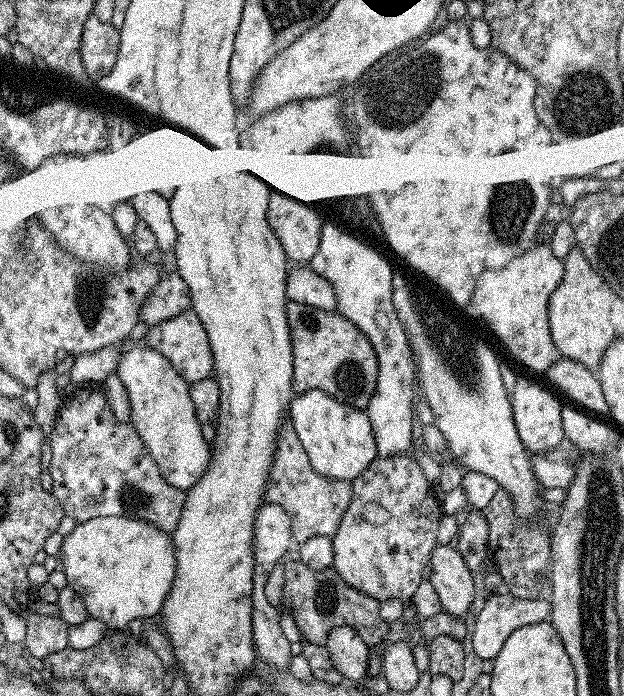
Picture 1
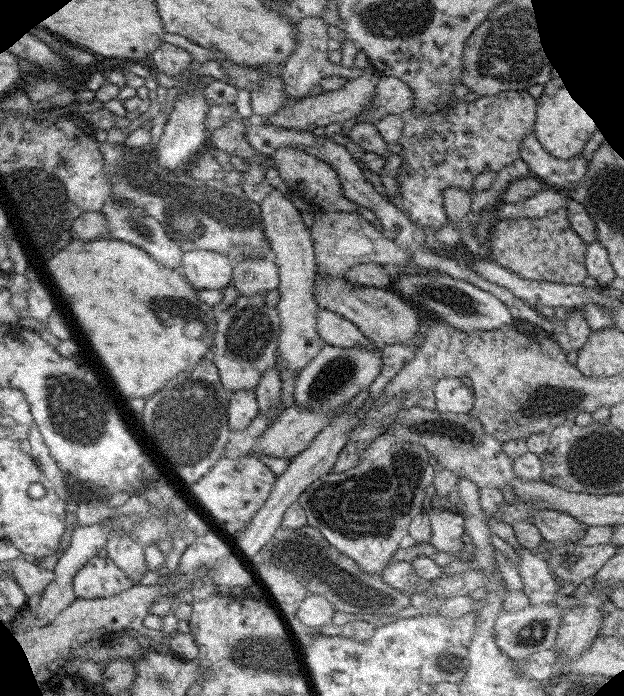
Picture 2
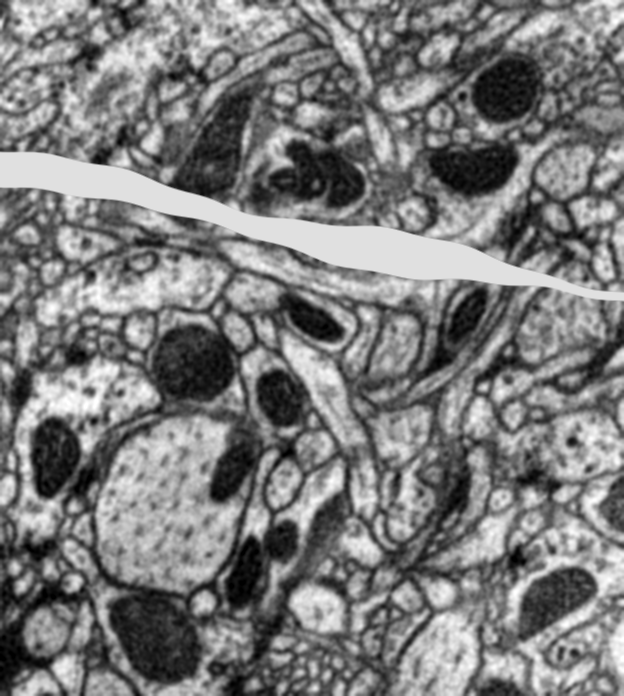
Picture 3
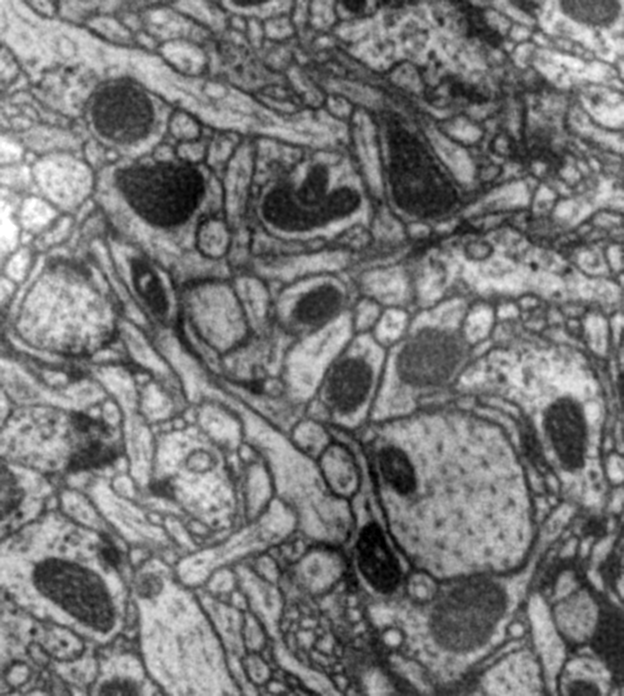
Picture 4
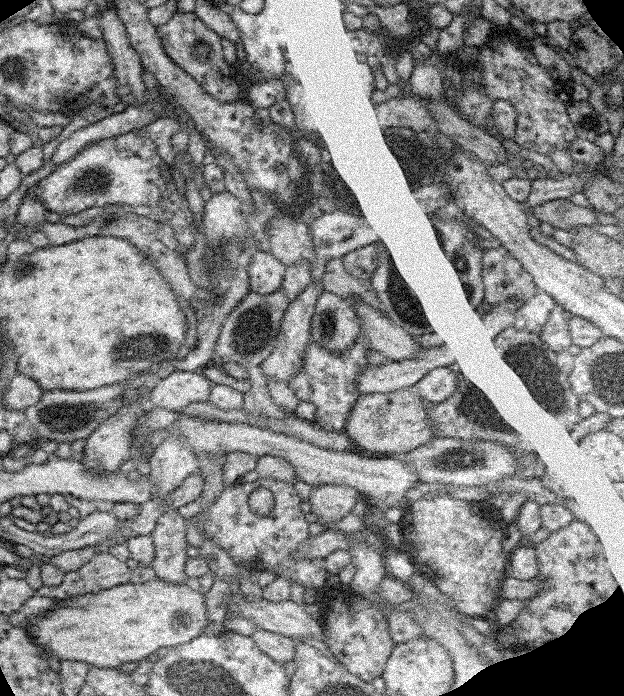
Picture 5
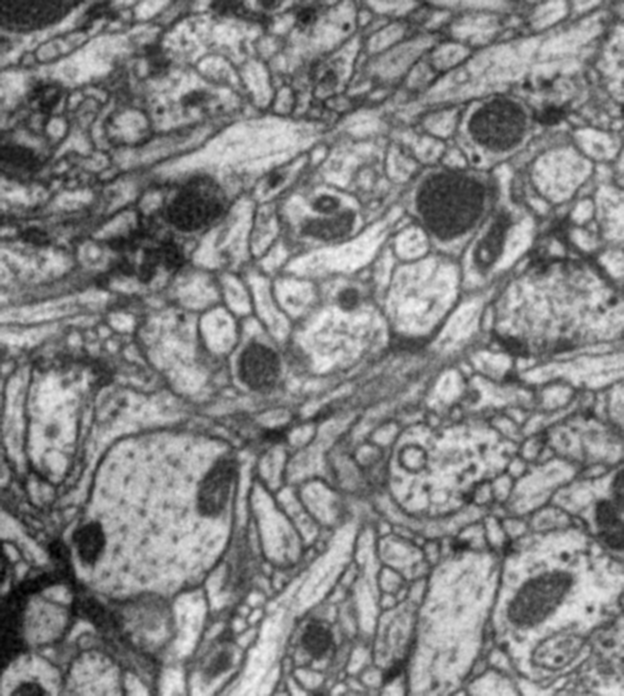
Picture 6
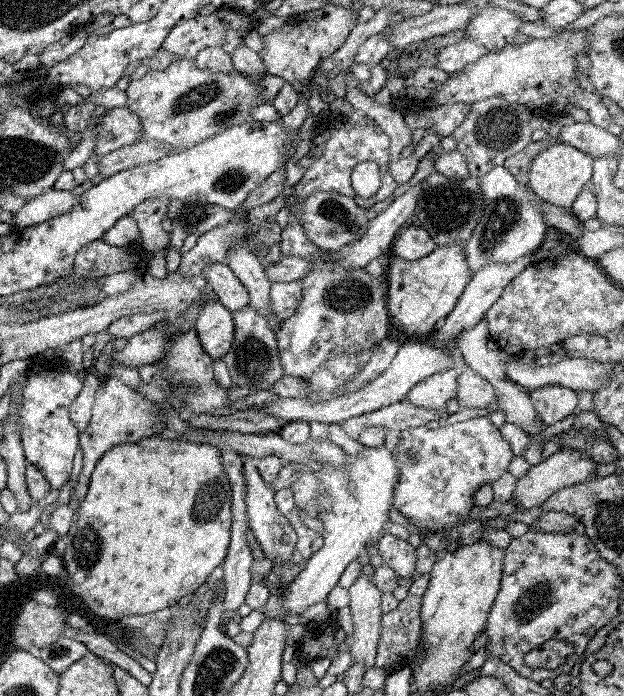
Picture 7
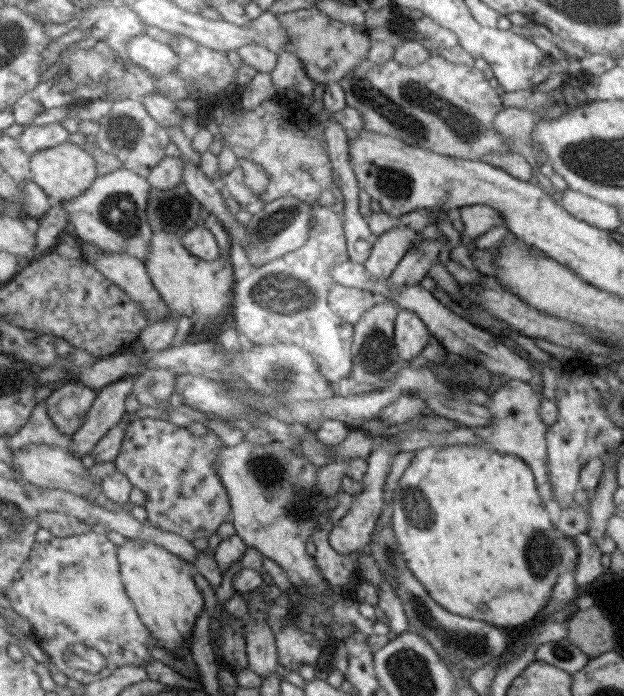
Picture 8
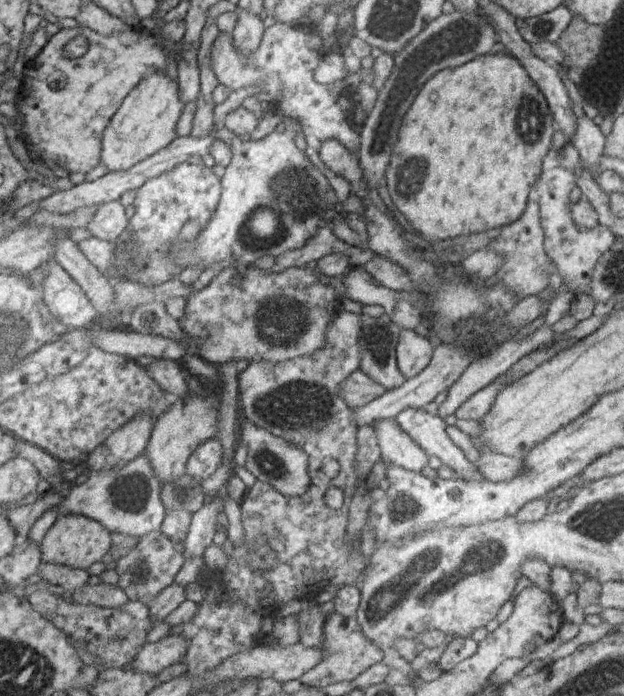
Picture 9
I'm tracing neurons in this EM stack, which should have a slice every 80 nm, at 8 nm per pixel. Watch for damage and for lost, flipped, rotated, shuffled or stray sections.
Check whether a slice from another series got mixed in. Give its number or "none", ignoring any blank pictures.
1

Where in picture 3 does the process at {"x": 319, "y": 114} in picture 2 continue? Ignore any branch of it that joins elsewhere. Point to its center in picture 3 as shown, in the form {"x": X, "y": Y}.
{"x": 487, "y": 544}

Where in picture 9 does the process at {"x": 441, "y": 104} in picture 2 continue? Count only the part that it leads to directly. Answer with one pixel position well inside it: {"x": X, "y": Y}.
{"x": 65, "y": 102}

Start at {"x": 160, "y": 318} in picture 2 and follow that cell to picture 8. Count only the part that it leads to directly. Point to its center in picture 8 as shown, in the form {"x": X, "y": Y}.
{"x": 469, "y": 523}

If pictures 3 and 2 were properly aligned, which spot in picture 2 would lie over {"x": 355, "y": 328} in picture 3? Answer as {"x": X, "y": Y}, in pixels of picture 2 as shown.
{"x": 361, "y": 361}

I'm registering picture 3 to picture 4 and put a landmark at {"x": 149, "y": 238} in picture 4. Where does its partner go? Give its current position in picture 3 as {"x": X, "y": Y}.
{"x": 476, "y": 224}

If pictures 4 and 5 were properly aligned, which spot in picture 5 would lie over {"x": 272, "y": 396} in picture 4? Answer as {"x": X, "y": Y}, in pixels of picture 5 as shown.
{"x": 281, "y": 413}

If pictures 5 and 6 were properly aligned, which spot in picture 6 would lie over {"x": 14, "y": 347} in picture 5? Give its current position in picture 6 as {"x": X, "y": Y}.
{"x": 154, "y": 583}

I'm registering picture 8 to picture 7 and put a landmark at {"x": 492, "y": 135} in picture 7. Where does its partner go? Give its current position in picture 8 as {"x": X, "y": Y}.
{"x": 131, "y": 135}

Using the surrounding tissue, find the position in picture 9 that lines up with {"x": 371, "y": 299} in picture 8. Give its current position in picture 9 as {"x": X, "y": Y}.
{"x": 375, "y": 393}

